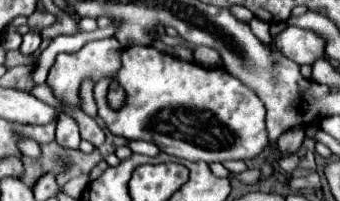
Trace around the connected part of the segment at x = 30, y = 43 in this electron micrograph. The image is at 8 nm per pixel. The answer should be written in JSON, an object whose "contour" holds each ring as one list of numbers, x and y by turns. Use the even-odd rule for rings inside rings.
{"contour":[[31,29,27,35,23,35,23,43,21,43,19,49,21,49,23,53,31,55,31,53,35,53,35,51,39,49,39,45,41,45,41,35,39,35,37,29]]}

